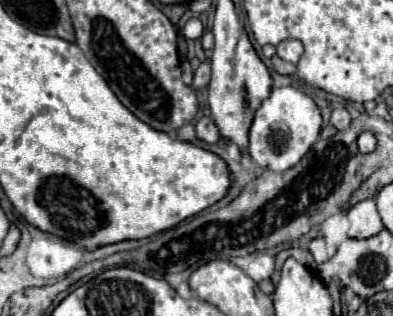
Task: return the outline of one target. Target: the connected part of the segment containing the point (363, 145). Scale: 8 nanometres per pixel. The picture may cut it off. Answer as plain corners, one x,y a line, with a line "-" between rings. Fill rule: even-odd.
362,132
362,134
358,136
358,148
360,148
360,152
372,152
374,146
376,146
376,138
374,138
374,134
370,134
370,132

